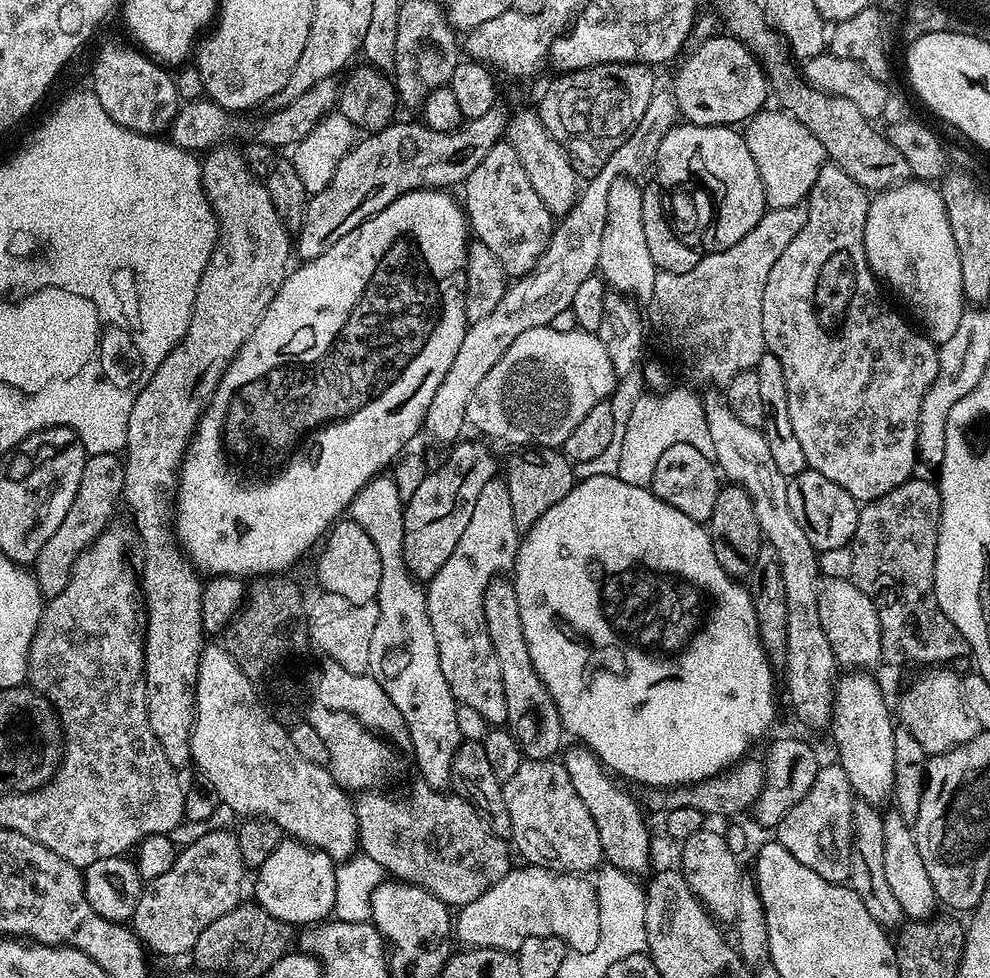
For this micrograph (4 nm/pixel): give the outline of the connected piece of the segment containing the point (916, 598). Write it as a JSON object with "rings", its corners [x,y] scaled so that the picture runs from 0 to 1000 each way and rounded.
{"rings":[[[922,489],[911,493],[899,505],[886,511],[876,512],[869,520],[867,538],[861,547],[861,596],[871,603],[871,607],[880,609],[885,616],[887,636],[891,648],[891,675],[897,679],[933,679],[929,681],[958,681],[961,675],[970,675],[979,670],[978,657],[972,648],[952,628],[947,611],[943,607],[943,575],[947,558],[949,541],[948,498],[941,491]]]}

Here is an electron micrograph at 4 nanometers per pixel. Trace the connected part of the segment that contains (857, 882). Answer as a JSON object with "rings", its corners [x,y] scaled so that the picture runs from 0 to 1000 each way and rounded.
{"rings":[[[866,817],[861,823],[861,872],[859,873],[859,907],[871,918],[871,926],[879,930],[879,939],[887,943],[894,951],[905,951],[914,944],[915,938],[911,926],[907,926],[907,918],[899,911],[895,902],[894,881],[891,877],[892,854],[890,829],[884,822],[876,822]]]}

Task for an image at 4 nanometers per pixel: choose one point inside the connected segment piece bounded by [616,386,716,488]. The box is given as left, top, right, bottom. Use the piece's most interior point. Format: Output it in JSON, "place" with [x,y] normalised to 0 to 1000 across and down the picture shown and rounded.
{"place":[682,425]}

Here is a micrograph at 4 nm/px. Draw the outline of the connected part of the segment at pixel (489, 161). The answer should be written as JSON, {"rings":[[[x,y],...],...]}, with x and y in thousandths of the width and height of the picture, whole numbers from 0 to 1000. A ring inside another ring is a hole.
{"rings":[[[512,145],[500,147],[468,187],[467,195],[467,212],[476,240],[503,264],[514,283],[524,284],[536,278],[558,242],[560,218],[552,215],[547,202],[543,202],[539,190],[535,190],[535,182],[531,174],[527,174],[523,157],[519,157]]]}

